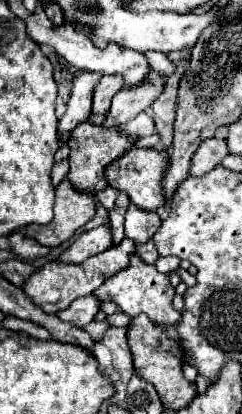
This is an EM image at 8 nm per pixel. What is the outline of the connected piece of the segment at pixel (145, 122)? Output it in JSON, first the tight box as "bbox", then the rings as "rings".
{"bbox":[122,112,154,138],"rings":[[[142,112],[134,120],[122,124],[122,132],[128,134],[128,136],[138,136],[138,138],[150,136],[154,132],[154,120],[152,120],[152,116]]]}

